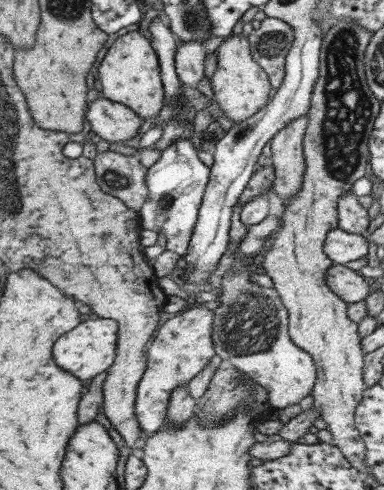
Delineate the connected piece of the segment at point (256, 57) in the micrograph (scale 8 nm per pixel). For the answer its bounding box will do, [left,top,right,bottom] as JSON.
[247,17,293,89]

